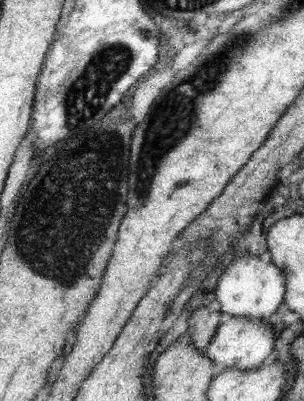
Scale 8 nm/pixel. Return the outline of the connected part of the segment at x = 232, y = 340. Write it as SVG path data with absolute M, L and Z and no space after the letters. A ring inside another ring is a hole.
M229 316L219 325L215 338L205 353L224 369L251 370L270 361L271 356L275 354L275 342L277 334L268 320Z

